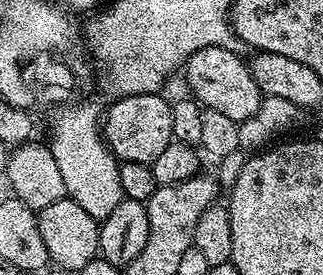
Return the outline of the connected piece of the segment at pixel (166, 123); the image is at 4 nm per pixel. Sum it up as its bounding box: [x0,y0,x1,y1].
[100,92,175,165]

